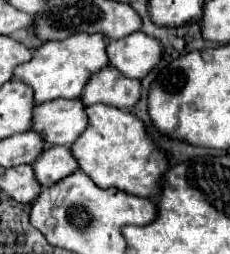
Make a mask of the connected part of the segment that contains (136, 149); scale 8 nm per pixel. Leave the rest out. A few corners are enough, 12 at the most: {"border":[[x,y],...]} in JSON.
{"border":[[86,107],[70,149],[102,189],[154,197],[170,161],[128,111]]}

